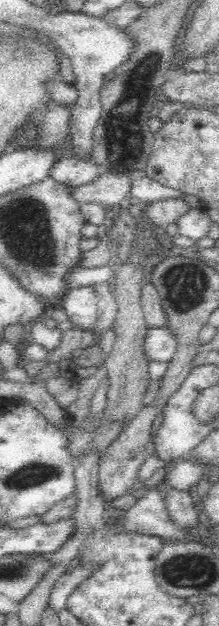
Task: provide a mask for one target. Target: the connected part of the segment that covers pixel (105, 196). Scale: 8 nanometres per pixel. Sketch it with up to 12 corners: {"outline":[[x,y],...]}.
{"outline":[[101,173],[74,186],[78,204],[104,208],[125,204],[135,177],[142,174]]}

